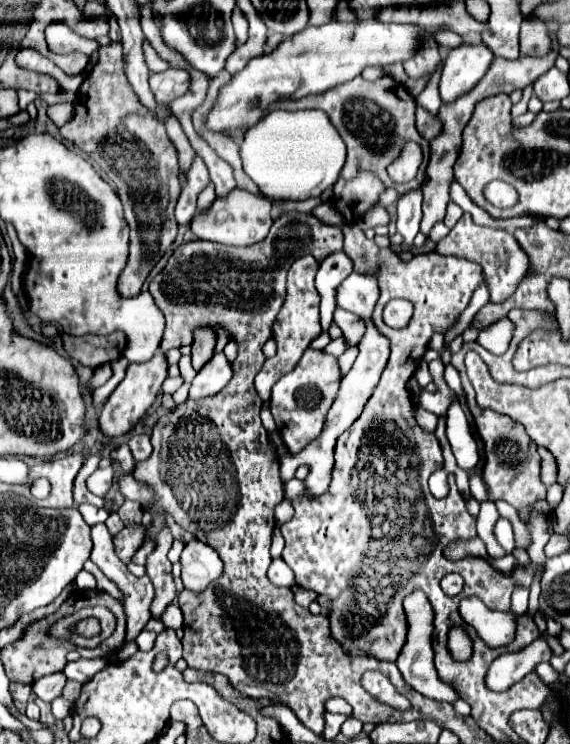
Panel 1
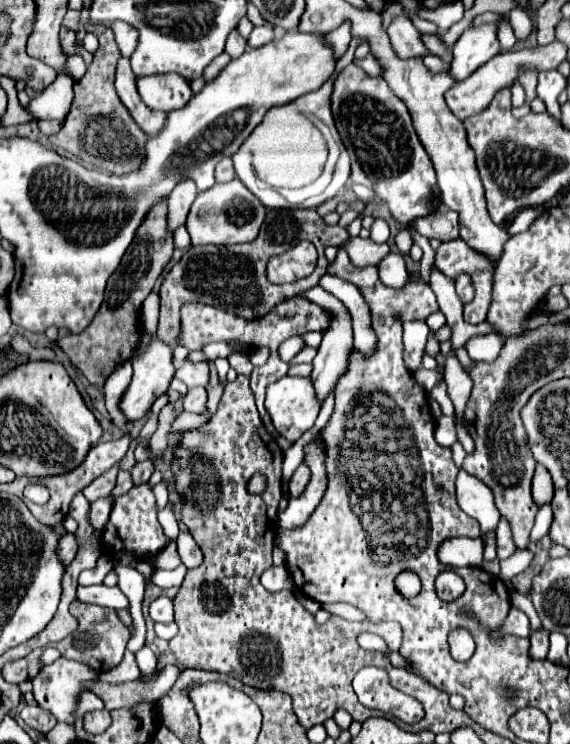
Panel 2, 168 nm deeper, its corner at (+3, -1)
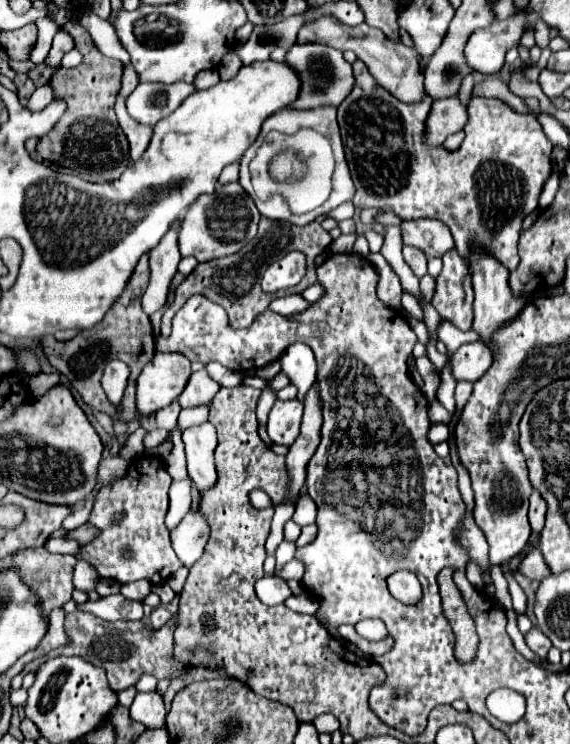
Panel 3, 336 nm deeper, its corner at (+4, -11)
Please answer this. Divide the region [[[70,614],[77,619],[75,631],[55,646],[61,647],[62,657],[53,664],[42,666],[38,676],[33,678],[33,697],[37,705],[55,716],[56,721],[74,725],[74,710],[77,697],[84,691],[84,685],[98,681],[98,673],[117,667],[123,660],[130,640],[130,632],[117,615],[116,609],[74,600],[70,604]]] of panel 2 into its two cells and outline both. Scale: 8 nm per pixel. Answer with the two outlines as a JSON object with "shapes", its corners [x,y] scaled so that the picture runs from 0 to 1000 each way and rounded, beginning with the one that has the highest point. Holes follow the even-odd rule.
{"shapes":[[[[132,805],[123,812],[121,820],[123,825],[135,832],[137,840],[121,856],[95,866],[107,870],[109,883],[156,894],[170,905],[205,897],[216,887],[230,853],[226,845],[212,836],[204,819]]],[[[112,883],[102,884],[93,892],[74,895],[67,909],[58,911],[58,937],[65,948],[96,962],[98,969],[112,969],[130,974],[130,954],[133,953],[135,937],[147,929],[147,921],[158,915],[172,915],[172,905],[156,894],[133,890]]]]}

